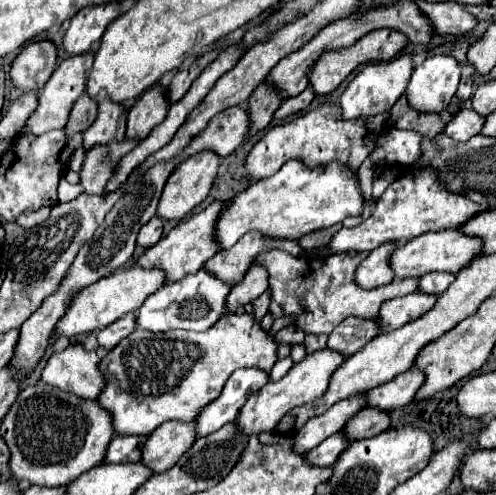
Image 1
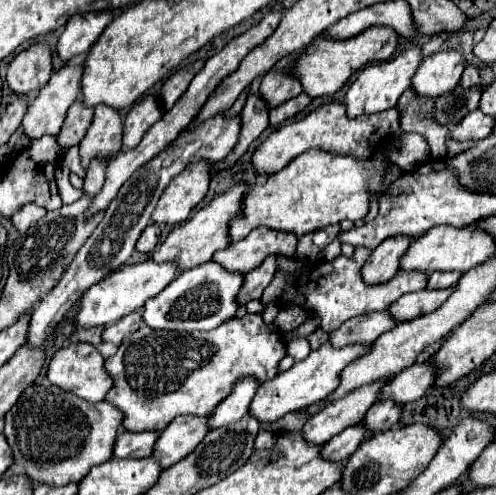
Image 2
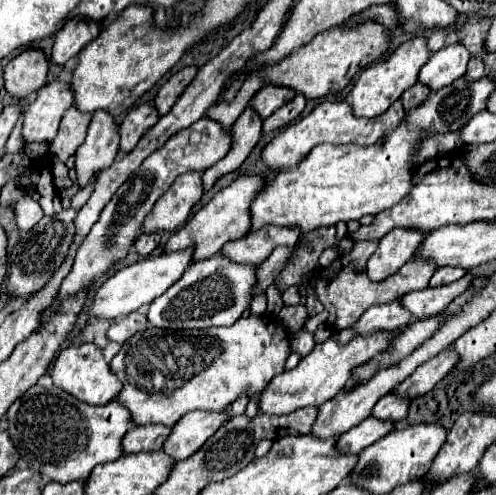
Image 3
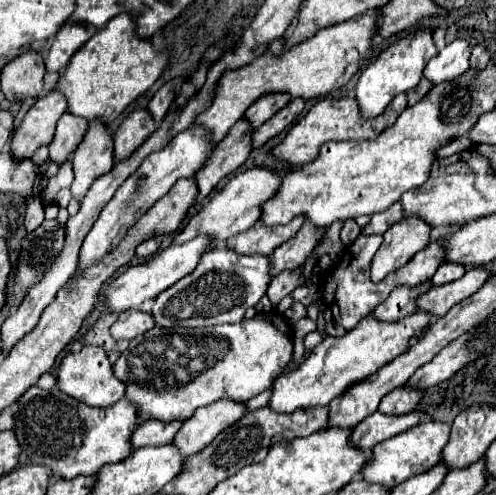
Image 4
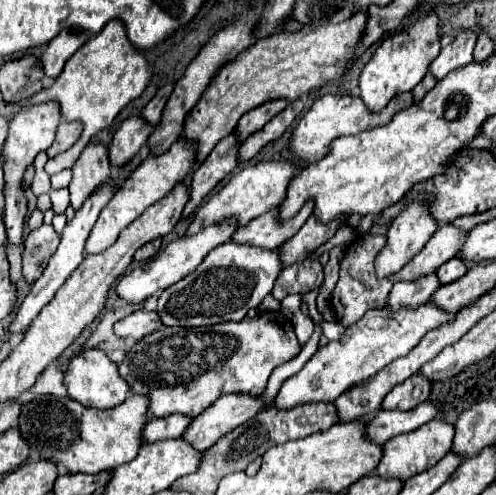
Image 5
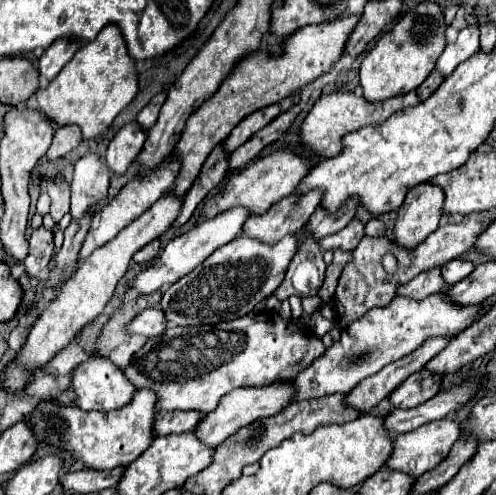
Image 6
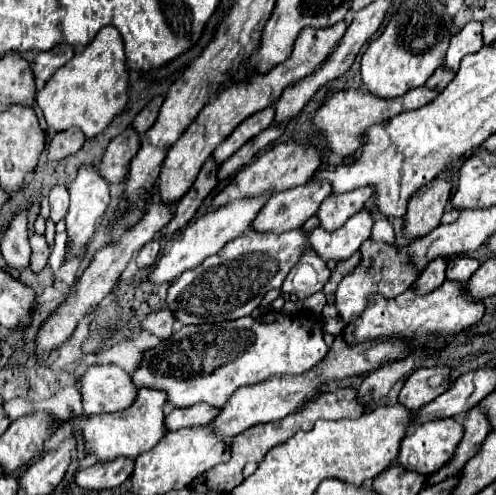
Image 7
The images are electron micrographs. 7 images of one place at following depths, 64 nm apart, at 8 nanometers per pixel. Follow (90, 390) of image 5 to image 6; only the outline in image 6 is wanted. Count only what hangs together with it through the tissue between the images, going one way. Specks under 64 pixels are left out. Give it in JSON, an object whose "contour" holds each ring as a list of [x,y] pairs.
{"contour":[[[92,356],[76,366],[72,374],[72,388],[78,394],[78,406],[86,412],[116,410],[128,404],[136,392],[124,372],[102,356]]]}

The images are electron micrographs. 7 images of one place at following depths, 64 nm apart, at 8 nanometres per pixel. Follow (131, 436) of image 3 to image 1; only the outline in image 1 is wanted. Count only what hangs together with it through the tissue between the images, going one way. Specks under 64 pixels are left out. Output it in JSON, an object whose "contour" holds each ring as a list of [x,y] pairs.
{"contour":[[[114,436],[104,462],[138,462],[140,460],[140,444],[144,444],[148,436]]]}

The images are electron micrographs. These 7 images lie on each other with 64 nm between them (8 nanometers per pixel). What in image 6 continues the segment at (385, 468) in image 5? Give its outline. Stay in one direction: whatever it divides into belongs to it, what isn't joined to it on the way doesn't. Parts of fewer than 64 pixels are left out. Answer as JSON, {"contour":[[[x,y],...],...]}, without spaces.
{"contour":[[[442,418],[436,422],[428,422],[412,432],[406,434],[398,434],[396,442],[394,442],[394,452],[390,456],[390,460],[386,462],[386,468],[390,470],[400,470],[412,476],[422,476],[424,472],[436,468],[450,452],[452,444],[460,438],[460,422],[452,420],[452,418]]]}

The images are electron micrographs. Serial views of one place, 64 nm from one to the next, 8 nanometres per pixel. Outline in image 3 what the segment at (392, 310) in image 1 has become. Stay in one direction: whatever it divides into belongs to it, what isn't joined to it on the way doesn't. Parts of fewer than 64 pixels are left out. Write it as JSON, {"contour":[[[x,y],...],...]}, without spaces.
{"contour":[[[466,274],[464,278],[460,278],[448,286],[440,286],[440,288],[428,286],[418,292],[408,292],[404,296],[402,304],[406,310],[410,310],[410,314],[414,318],[436,316],[436,314],[444,312],[456,296],[462,296],[464,290],[468,290],[472,286],[472,280],[474,280],[474,274]]]}

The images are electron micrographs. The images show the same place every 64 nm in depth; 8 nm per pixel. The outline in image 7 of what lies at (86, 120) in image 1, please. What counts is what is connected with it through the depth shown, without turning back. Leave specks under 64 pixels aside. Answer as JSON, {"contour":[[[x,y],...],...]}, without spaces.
{"contour":[[[68,128],[64,132],[54,134],[48,146],[48,160],[62,160],[74,152],[78,152],[84,144],[84,134],[78,128]]]}

